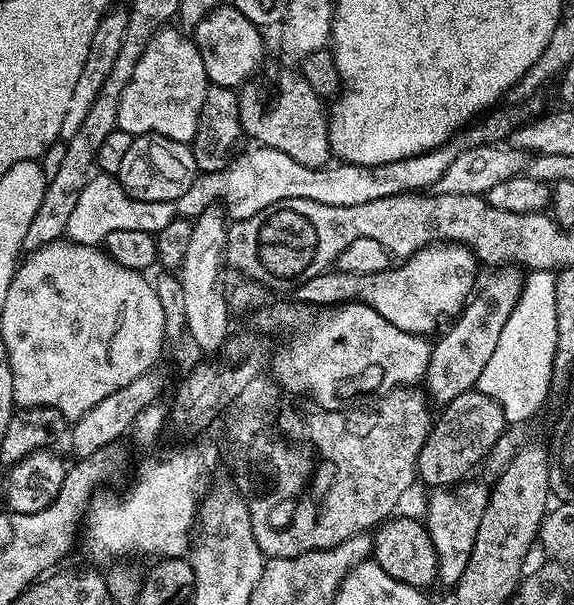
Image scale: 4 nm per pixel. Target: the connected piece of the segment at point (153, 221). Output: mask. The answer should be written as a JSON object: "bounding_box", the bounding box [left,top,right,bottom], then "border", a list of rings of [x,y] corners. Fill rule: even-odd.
{"bounding_box":[65,172,178,246],"border":[[[97,172],[80,191],[79,200],[65,227],[65,234],[76,244],[91,246],[100,245],[107,234],[116,230],[143,230],[155,234],[178,215],[177,207],[171,200],[147,202],[133,199],[114,175]]]}

